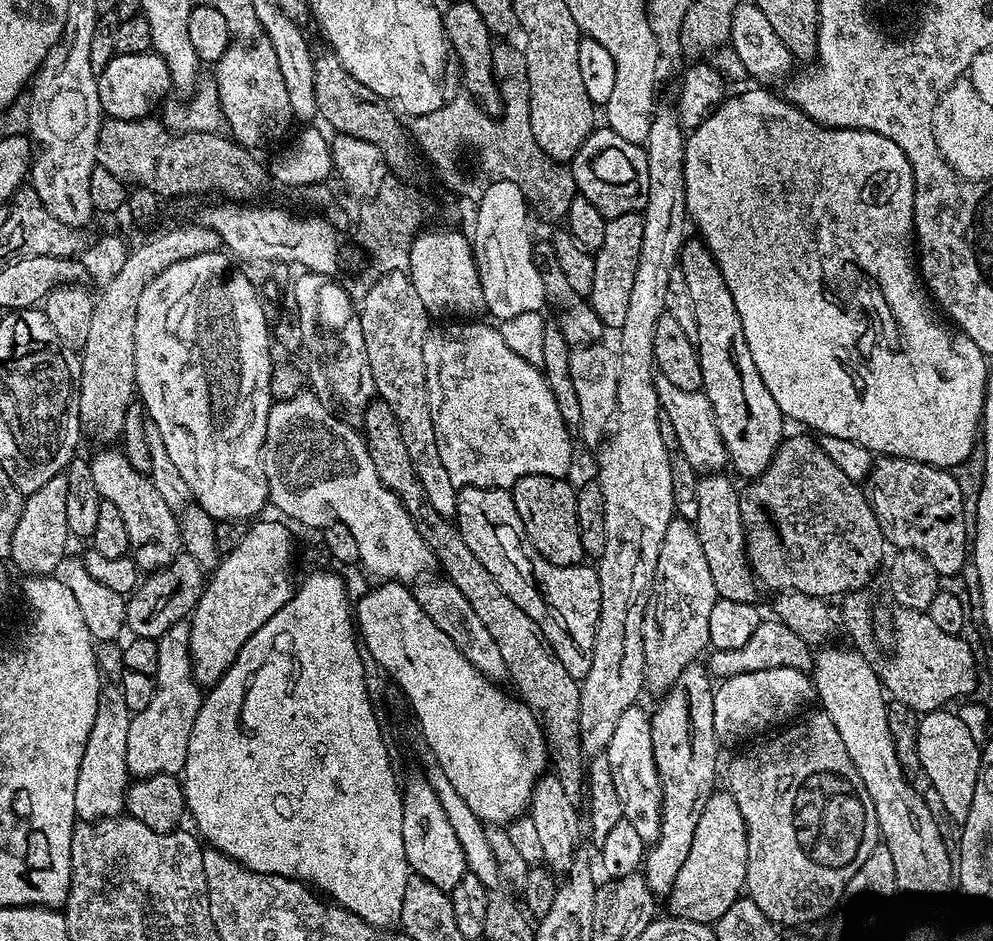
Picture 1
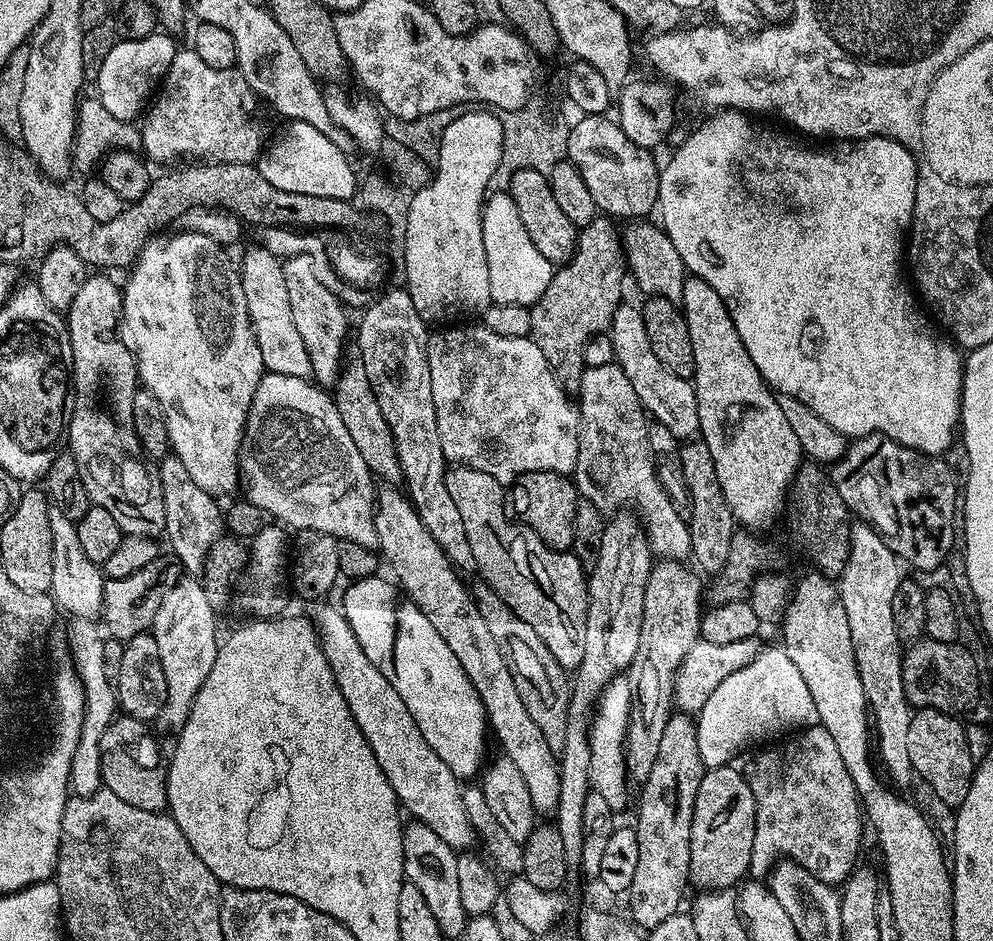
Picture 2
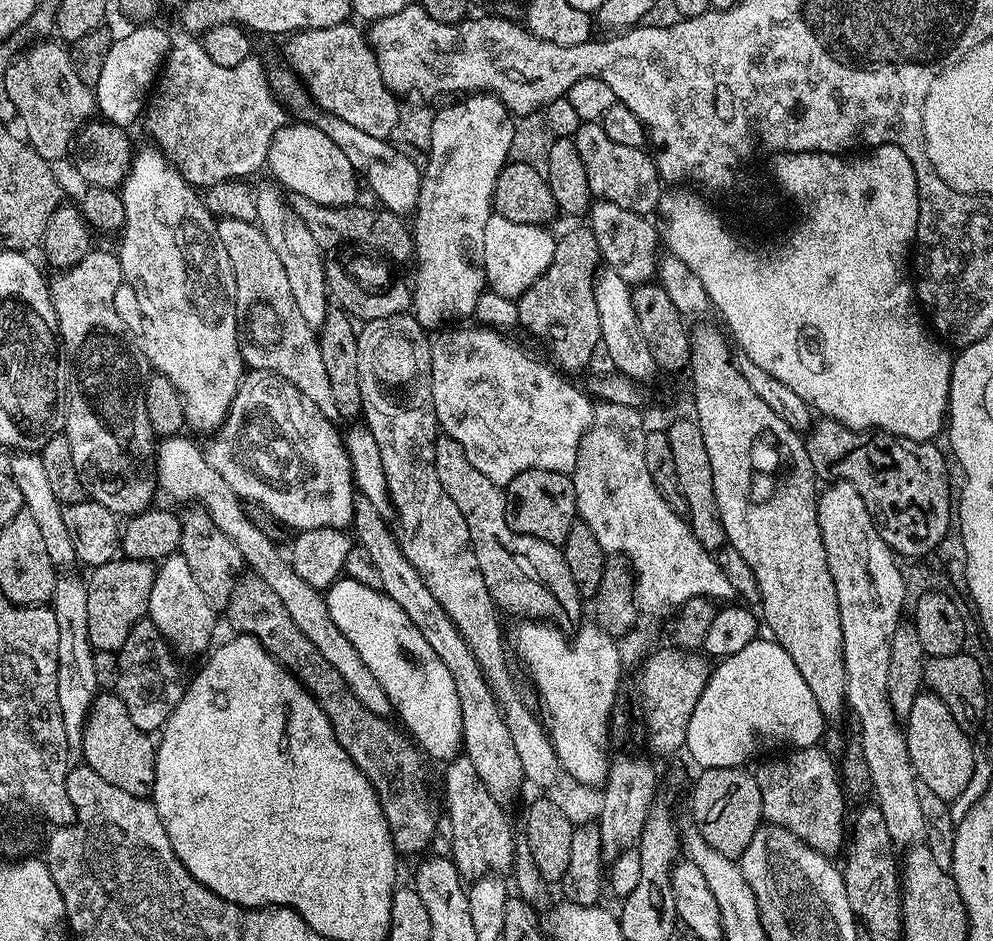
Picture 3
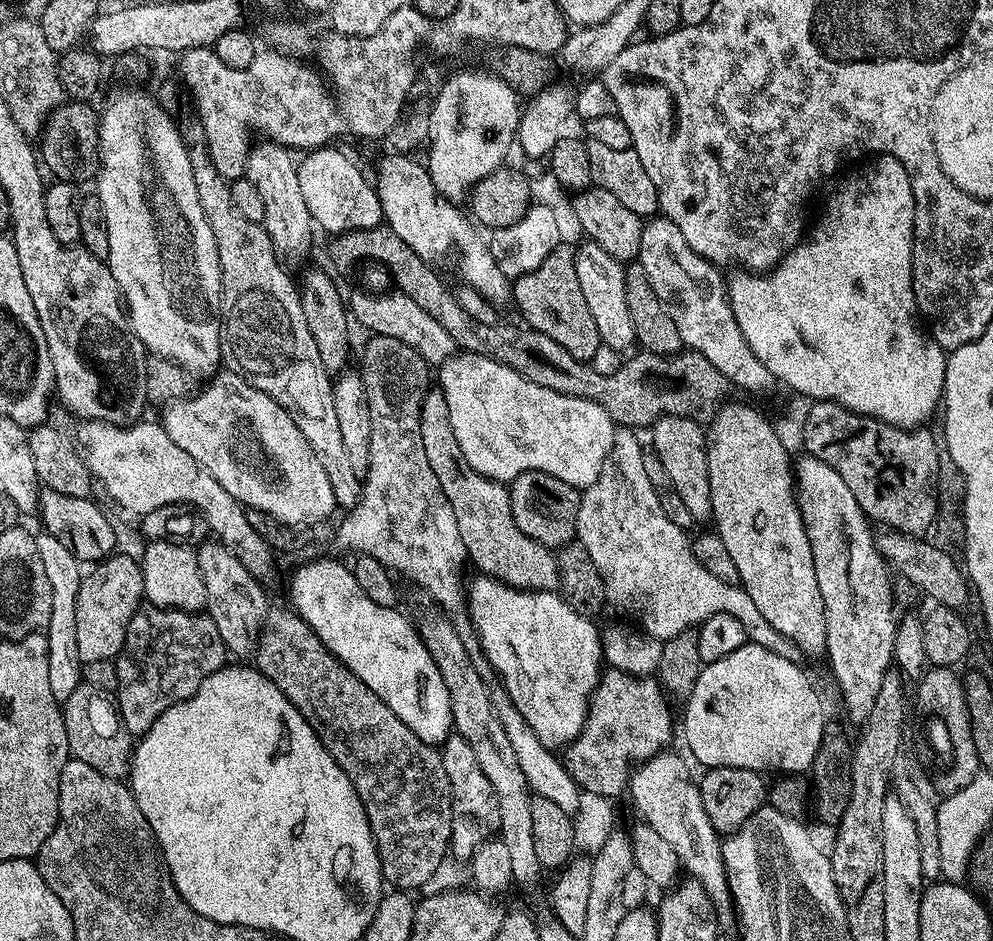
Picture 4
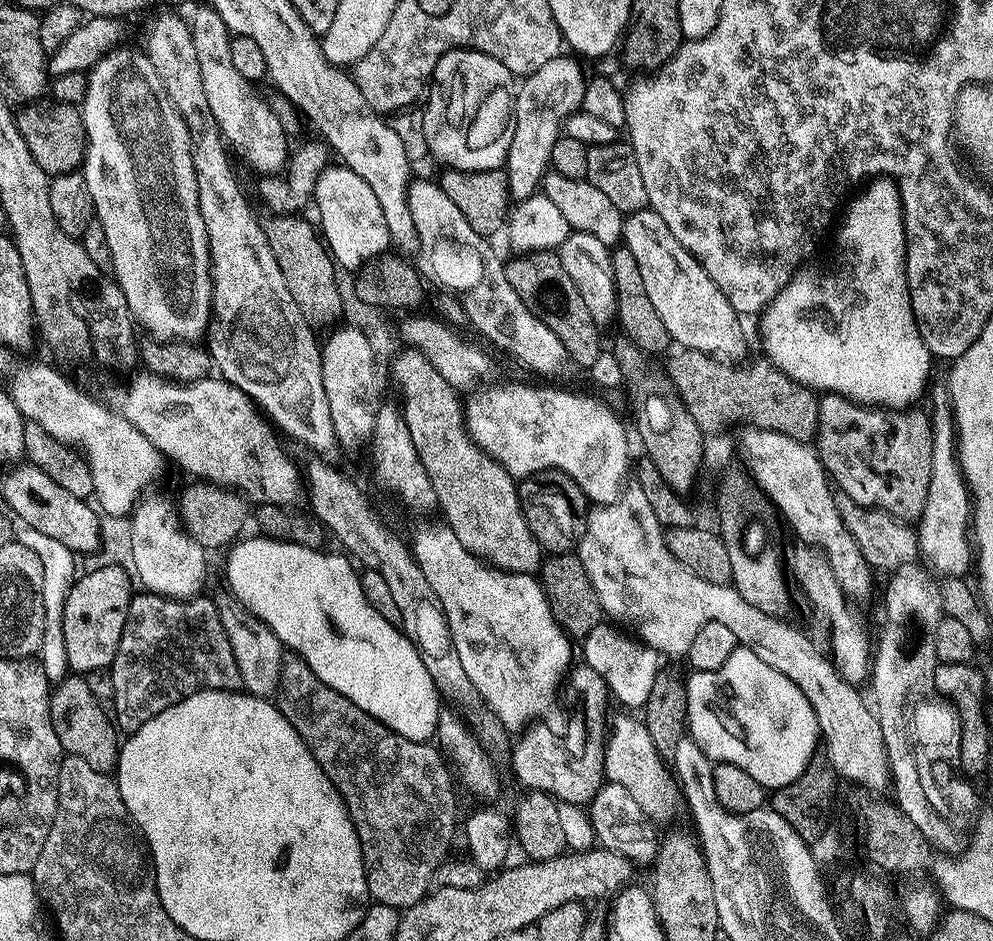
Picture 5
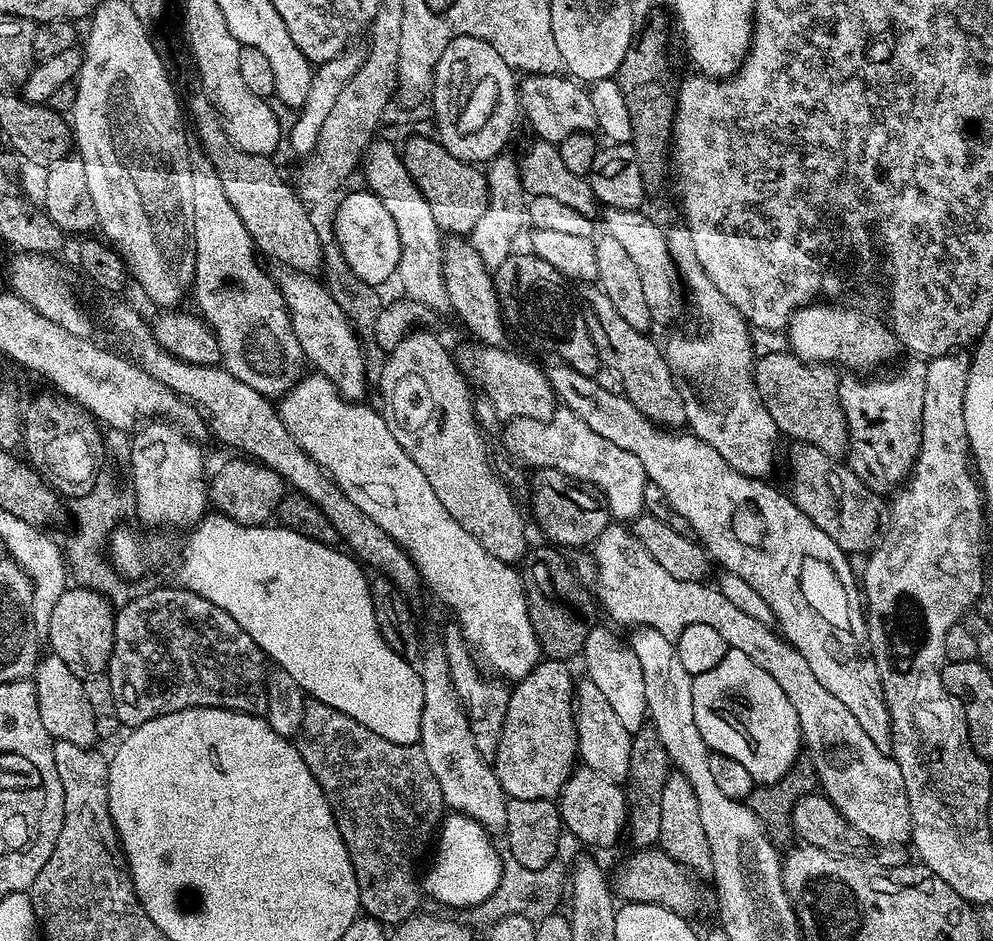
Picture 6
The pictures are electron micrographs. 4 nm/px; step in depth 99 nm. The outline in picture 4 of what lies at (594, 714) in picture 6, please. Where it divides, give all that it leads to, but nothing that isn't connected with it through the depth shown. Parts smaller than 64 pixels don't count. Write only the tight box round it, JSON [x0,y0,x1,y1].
[630,750,734,917]

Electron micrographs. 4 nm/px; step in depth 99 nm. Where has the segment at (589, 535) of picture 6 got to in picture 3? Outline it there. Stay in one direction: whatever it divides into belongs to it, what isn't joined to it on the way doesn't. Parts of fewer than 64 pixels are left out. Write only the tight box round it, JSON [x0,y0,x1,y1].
[506,468,577,545]

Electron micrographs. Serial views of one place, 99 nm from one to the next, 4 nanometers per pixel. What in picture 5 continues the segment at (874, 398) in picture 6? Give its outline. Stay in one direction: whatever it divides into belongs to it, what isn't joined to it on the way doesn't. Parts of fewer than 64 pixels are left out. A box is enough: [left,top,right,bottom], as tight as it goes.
[815,392,932,522]

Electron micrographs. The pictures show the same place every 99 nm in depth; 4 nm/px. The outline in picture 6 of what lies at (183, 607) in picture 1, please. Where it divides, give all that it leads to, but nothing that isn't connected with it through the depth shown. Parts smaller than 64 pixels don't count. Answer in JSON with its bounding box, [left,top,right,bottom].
[46,586,116,680]

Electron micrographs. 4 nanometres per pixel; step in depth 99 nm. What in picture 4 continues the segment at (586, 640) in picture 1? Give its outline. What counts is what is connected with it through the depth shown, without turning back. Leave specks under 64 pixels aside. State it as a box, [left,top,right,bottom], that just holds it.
[420,390,560,592]

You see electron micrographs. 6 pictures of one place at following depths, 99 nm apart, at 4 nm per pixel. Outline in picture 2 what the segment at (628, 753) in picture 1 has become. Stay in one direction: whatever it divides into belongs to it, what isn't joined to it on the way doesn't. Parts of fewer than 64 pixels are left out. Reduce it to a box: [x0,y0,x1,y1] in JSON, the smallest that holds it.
[588,678,632,814]

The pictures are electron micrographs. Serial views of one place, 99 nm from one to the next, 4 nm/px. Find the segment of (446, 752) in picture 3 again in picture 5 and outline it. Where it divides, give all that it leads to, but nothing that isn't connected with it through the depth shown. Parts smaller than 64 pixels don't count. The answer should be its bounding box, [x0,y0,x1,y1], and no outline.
[224,534,442,741]

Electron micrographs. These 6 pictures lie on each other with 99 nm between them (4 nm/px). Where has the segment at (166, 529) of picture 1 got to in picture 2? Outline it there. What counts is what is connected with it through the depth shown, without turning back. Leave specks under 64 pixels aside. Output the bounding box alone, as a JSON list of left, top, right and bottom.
[66,274,166,537]

